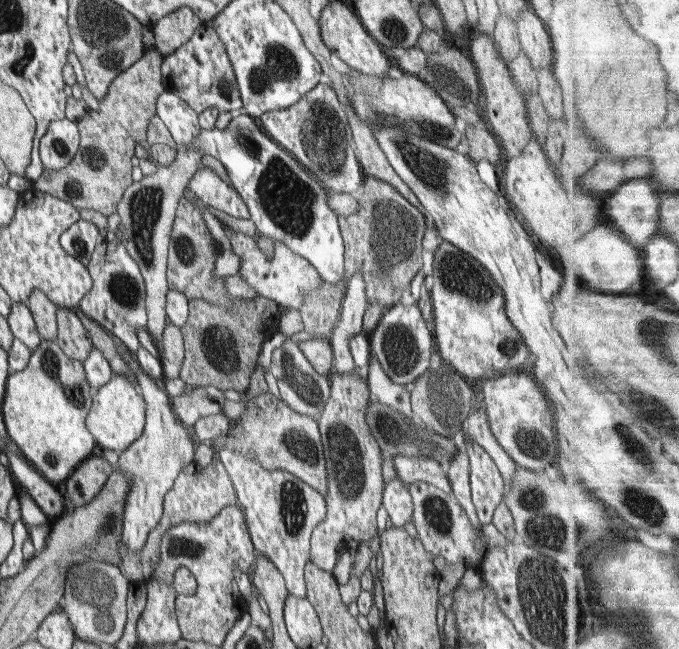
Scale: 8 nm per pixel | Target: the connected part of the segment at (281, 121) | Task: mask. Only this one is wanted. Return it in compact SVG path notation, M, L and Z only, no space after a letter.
M318 83L284 110L260 115L256 122L274 142L285 148L331 193L354 193L362 188L365 177L355 155L349 117L334 87Z

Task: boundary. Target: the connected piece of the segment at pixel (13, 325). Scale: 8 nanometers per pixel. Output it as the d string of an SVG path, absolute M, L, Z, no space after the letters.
M14 303L7 322L14 338L24 342L28 350L34 351L41 344L42 339L26 303Z

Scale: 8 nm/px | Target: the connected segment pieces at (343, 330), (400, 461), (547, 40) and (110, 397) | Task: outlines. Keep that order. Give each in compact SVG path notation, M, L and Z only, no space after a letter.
M358 271L349 280L339 320L328 338L334 358L330 376L359 371L350 351L350 340L362 331L366 300L367 283L364 282L364 275Z
M393 456L394 468L397 478L406 486L416 481L426 482L430 486L443 489L449 495L452 494L448 473L434 458L426 456Z
M532 8L522 12L516 20L521 50L529 58L532 68L552 66L552 41L545 22Z
M116 376L93 393L93 403L86 417L86 426L95 442L102 449L114 450L120 454L126 451L138 438L145 427L146 405L140 392L132 386L126 376Z

